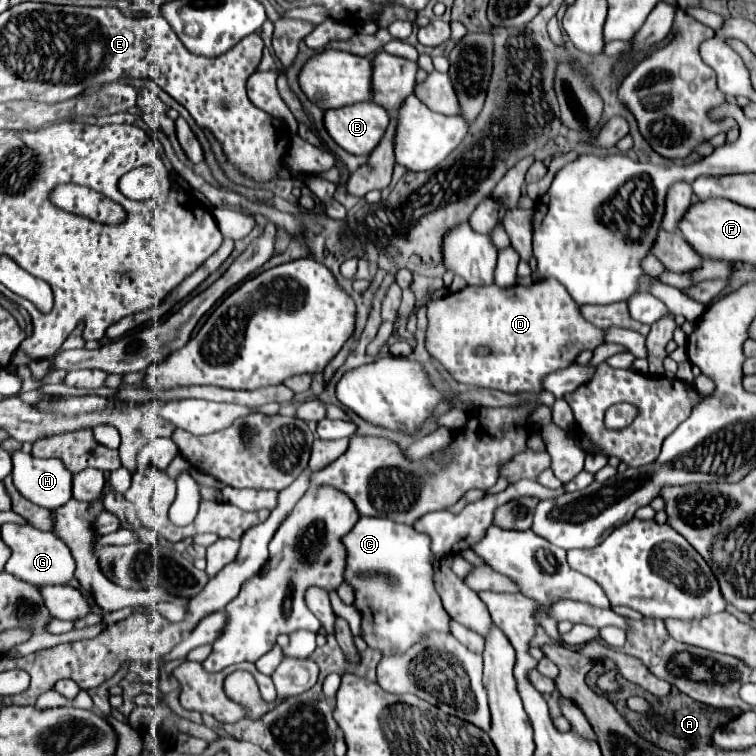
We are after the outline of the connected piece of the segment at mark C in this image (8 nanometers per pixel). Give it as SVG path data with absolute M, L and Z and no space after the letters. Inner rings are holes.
M360 517L342 543L346 547L344 583L354 589L354 607L362 615L360 637L370 649L380 651L382 657L402 655L428 633L450 633L450 617L432 581L428 535L384 517Z

